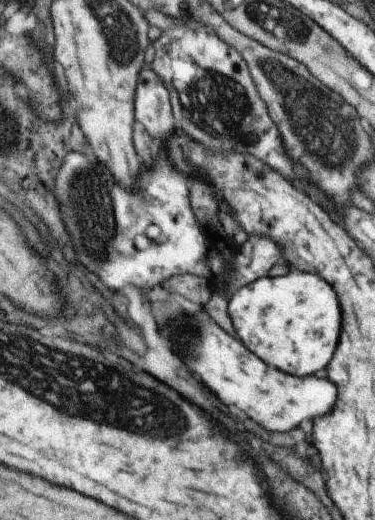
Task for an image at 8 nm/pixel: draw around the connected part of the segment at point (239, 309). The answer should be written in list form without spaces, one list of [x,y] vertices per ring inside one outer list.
[[[290,269],[282,277],[264,276],[240,286],[229,297],[227,312],[243,346],[254,355],[260,355],[265,364],[290,375],[314,375],[316,371],[324,369],[332,357],[340,333],[340,309],[330,285],[316,275],[300,273],[296,269]]]

